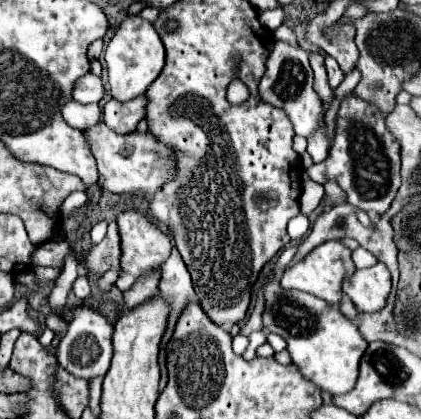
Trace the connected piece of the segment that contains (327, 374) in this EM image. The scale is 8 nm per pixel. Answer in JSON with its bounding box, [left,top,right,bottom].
[264,273,368,395]

